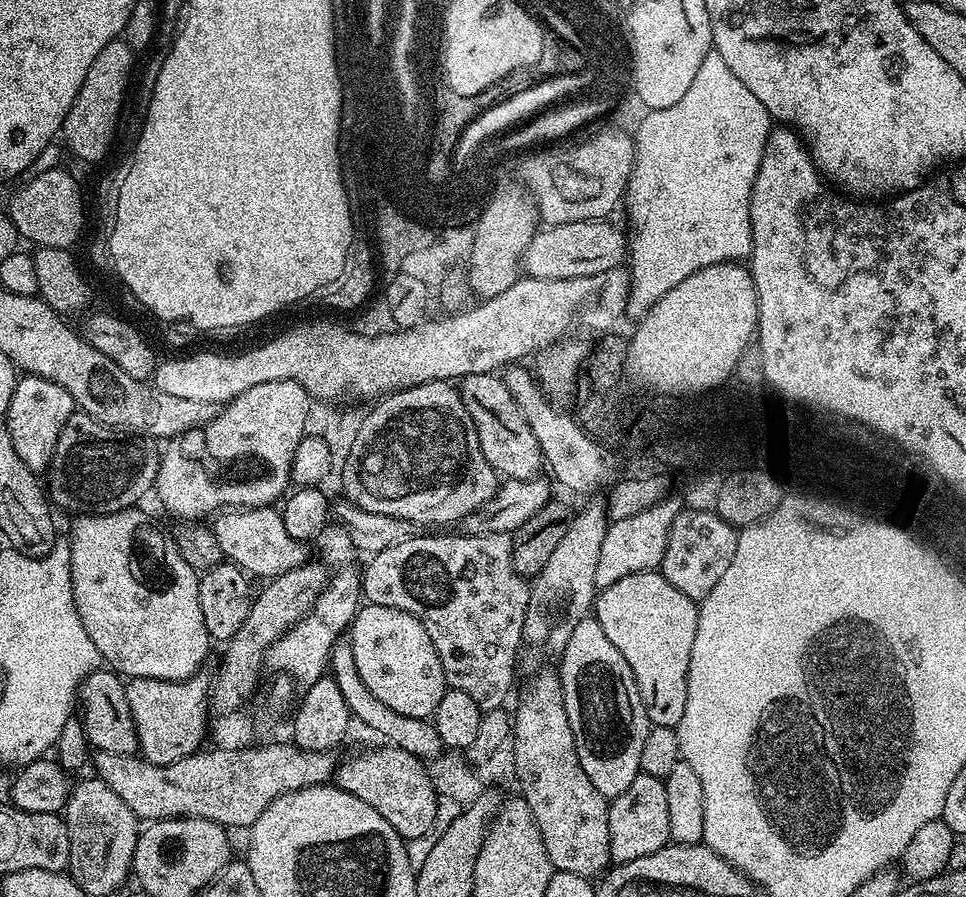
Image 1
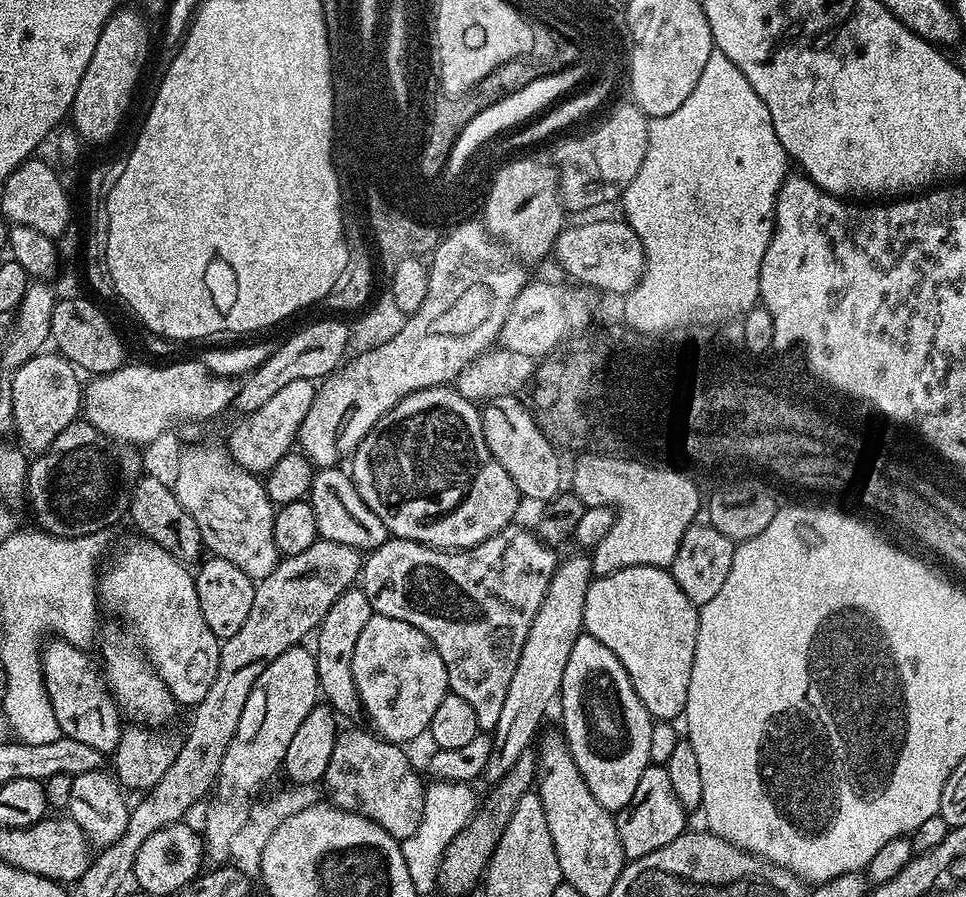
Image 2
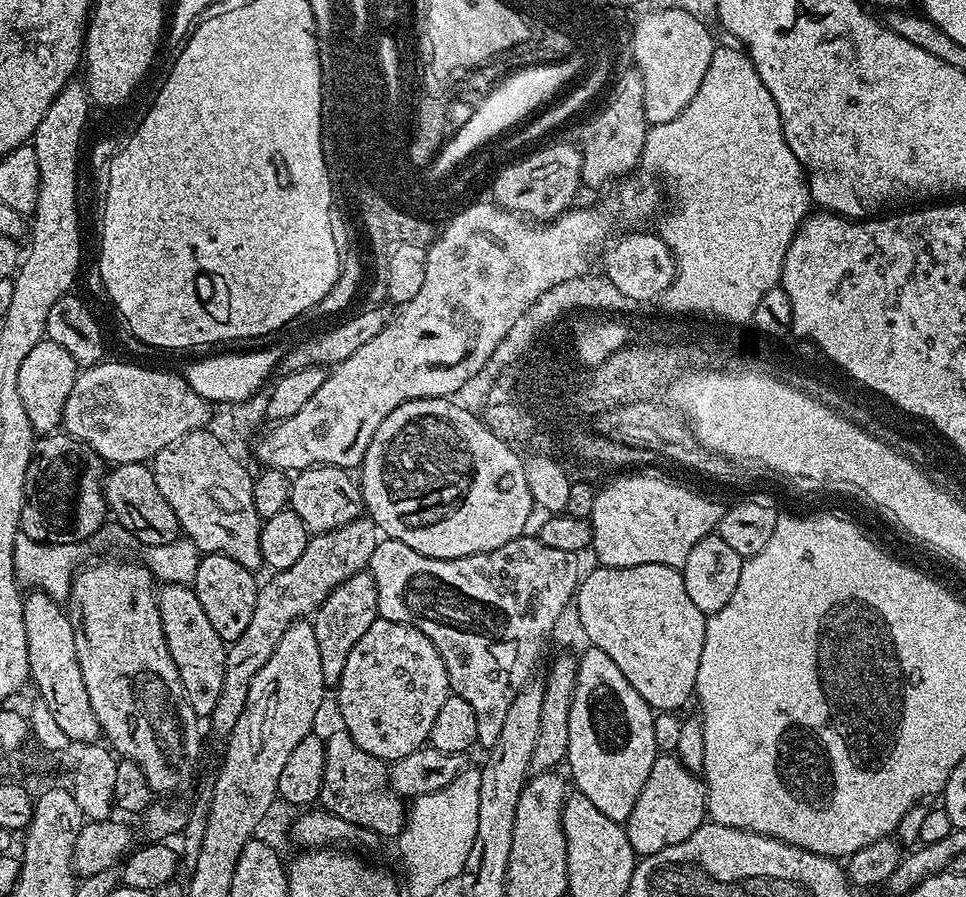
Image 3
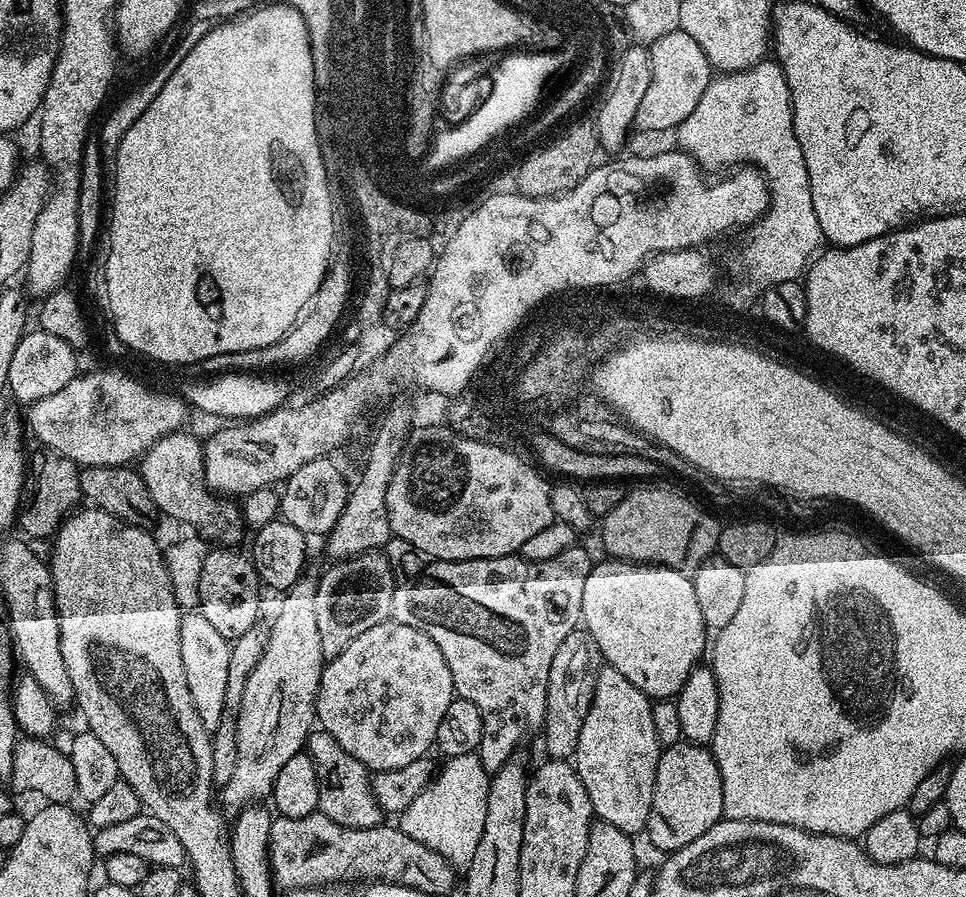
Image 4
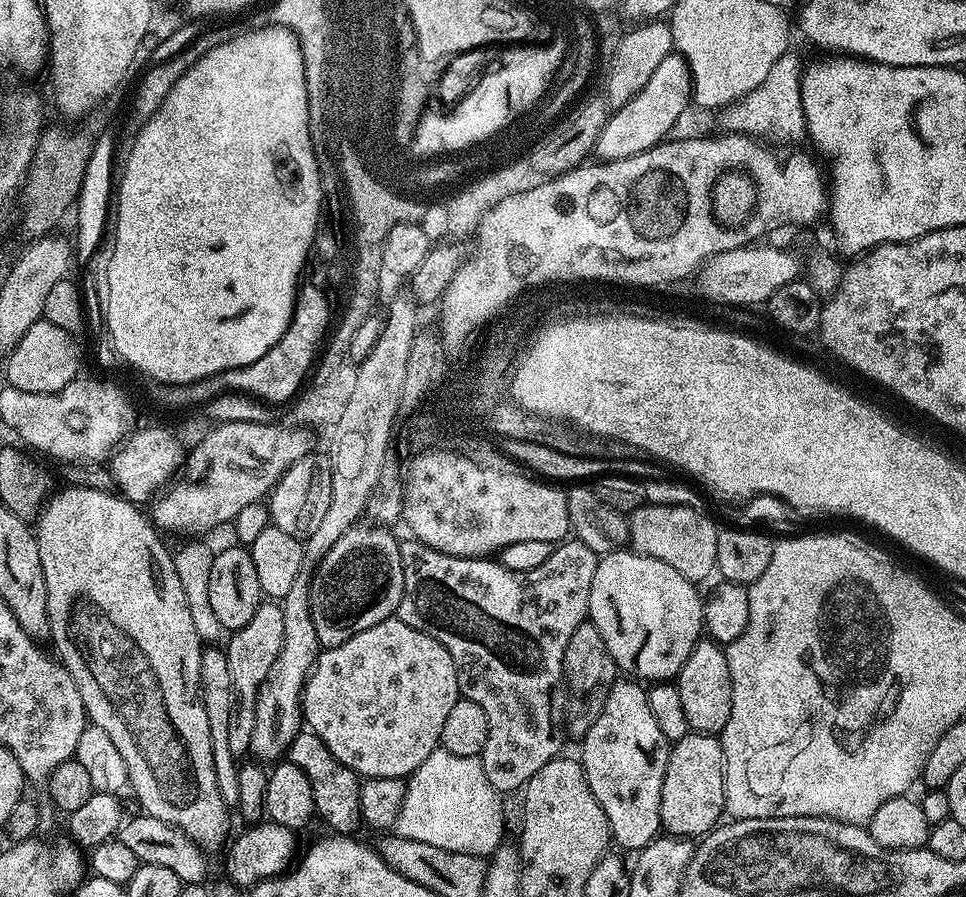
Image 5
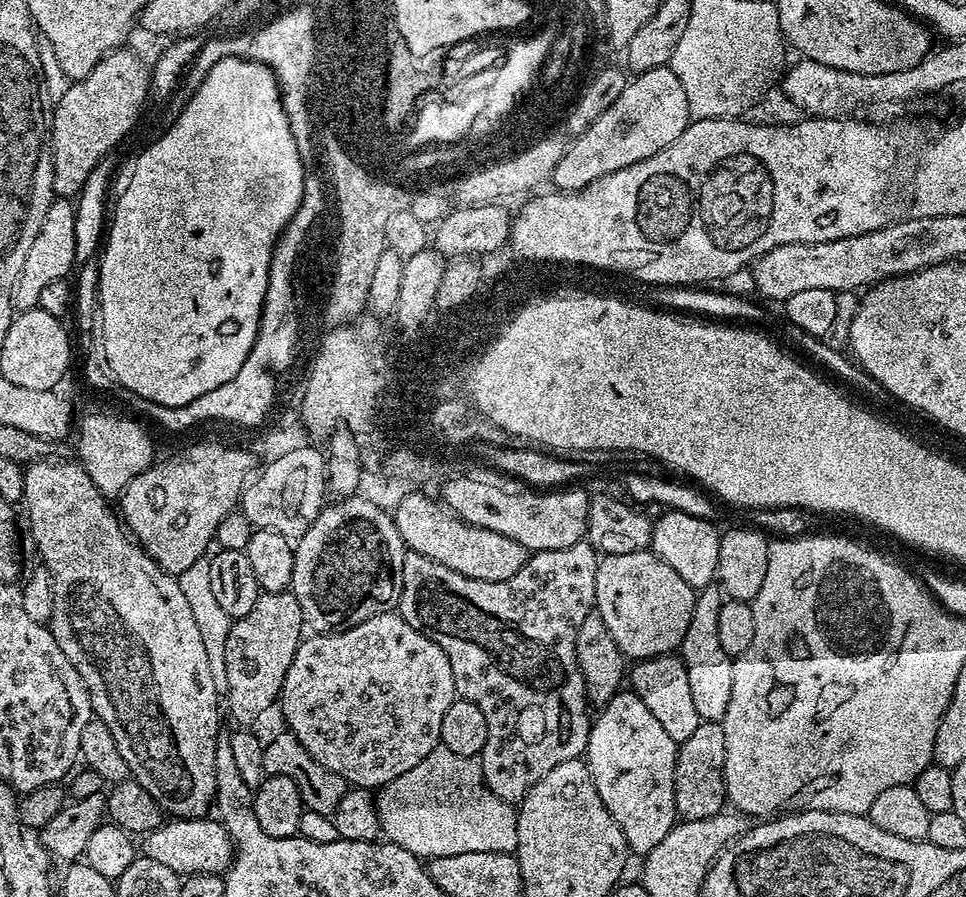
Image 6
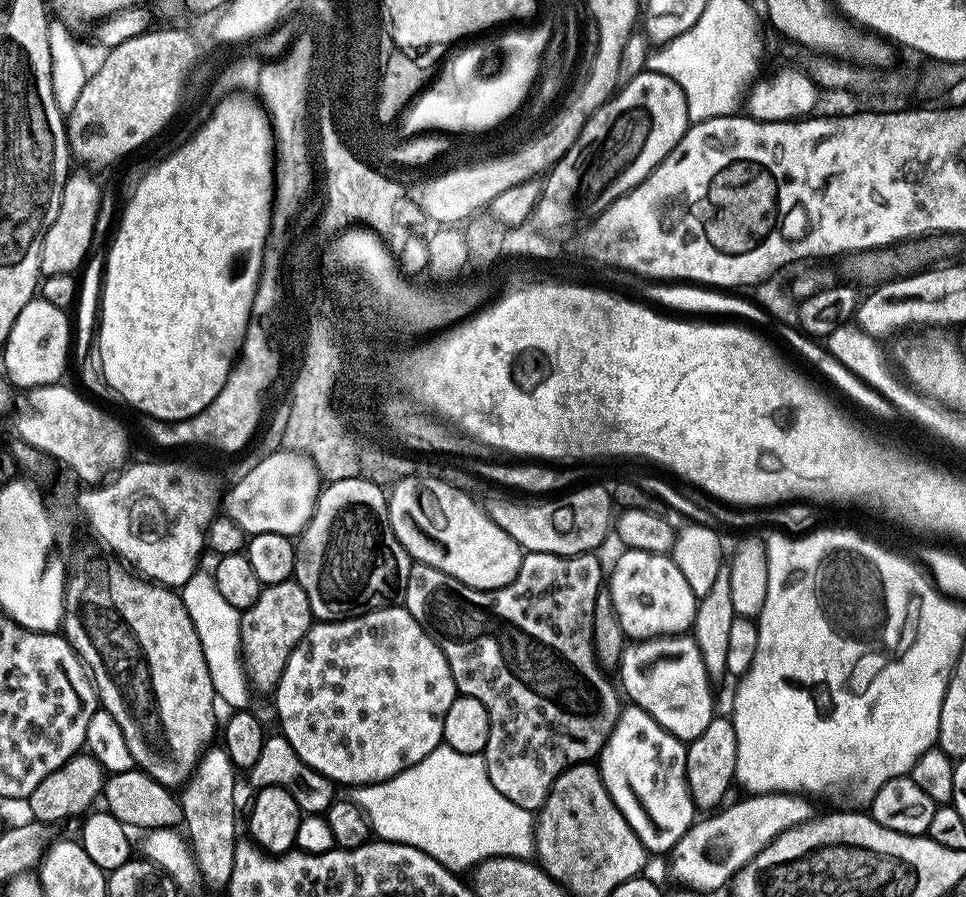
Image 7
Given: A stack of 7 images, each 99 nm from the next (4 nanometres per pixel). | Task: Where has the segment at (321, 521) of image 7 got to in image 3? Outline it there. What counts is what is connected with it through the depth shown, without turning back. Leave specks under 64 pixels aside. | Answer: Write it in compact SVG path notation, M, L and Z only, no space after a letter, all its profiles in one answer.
M365 570L346 578L342 586L338 586L322 602L322 606L311 621L314 638L318 638L318 654L322 658L322 678L325 685L334 686L342 678L342 669L346 666L346 658L350 658L350 650L370 630L370 626L378 619L378 586L374 584L371 572Z

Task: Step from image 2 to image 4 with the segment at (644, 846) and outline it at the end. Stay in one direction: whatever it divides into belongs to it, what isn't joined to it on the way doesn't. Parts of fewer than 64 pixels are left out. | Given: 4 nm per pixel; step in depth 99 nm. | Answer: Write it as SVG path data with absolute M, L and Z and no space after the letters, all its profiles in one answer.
M669 744L661 751L654 778L654 798L646 837L664 854L671 854L682 846L690 846L694 838L702 838L710 826L725 819L722 806L722 774L718 762L703 744Z

